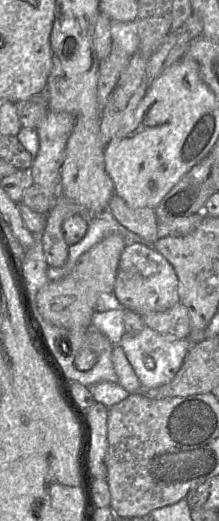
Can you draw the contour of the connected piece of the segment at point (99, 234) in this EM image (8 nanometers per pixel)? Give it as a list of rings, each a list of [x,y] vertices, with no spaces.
[[[108,211],[102,212],[88,221],[88,230],[84,238],[79,243],[69,246],[66,263],[61,267],[47,268],[48,278],[57,281],[70,274],[80,256],[112,233],[120,234],[127,246],[134,243],[146,244],[144,239],[125,228]]]

